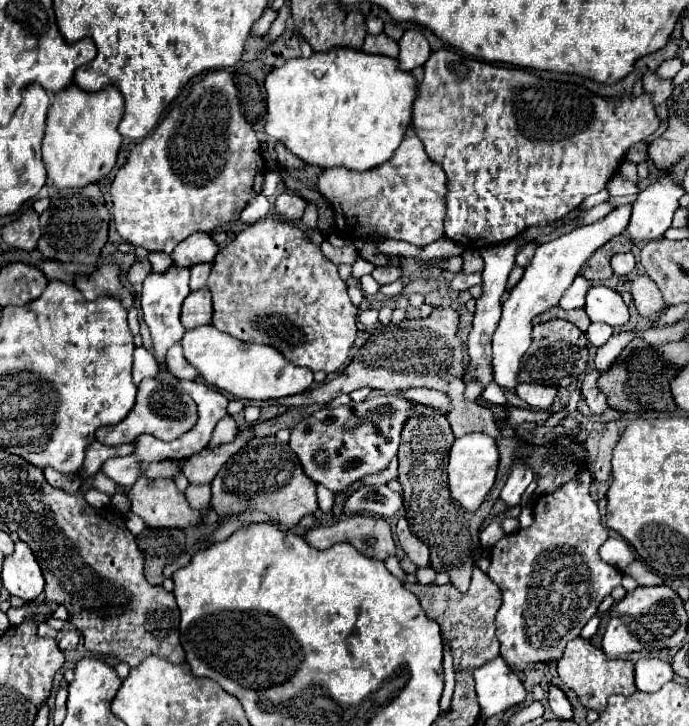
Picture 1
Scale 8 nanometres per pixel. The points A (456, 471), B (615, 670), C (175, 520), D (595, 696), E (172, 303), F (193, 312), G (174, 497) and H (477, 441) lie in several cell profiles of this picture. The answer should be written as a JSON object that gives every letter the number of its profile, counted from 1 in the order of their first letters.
{"A":1,"B":2,"C":3,"D":2,"E":4,"F":5,"G":3,"H":1}

